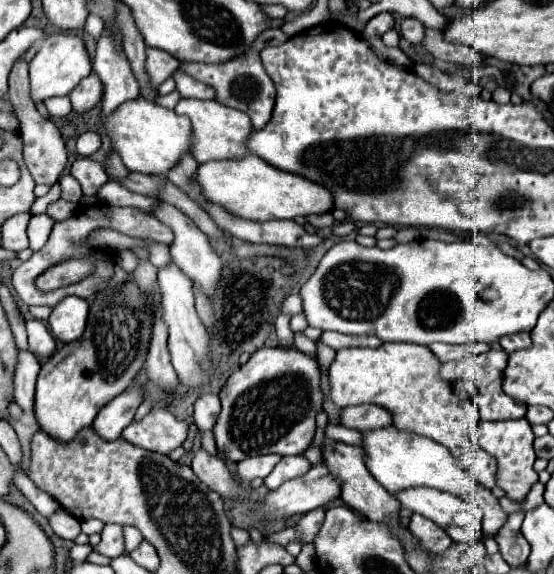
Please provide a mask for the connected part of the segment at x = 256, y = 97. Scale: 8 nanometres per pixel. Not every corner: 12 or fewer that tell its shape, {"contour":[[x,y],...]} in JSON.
{"contour":[[268,28],[238,58],[182,64],[218,102],[246,112],[254,130],[272,116],[274,84],[258,54],[284,44]]}

